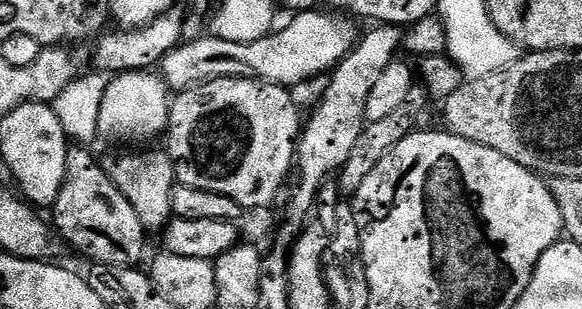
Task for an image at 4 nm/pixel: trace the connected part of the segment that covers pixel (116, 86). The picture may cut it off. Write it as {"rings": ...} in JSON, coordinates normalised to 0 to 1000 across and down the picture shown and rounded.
{"rings":[[[213,233],[210,239],[196,243],[186,262],[184,282],[180,285],[179,298],[179,324],[174,327],[174,356],[172,356],[172,382],[170,382],[170,421],[168,421],[168,443],[172,450],[186,447],[191,460],[246,460],[239,466],[253,466],[258,447],[266,447],[282,430],[287,417],[287,382],[294,372],[294,330],[290,327],[290,291],[289,282],[284,275],[278,249],[271,236],[266,233]]]}

